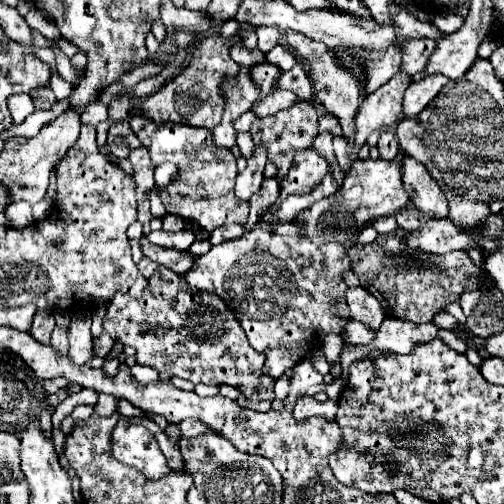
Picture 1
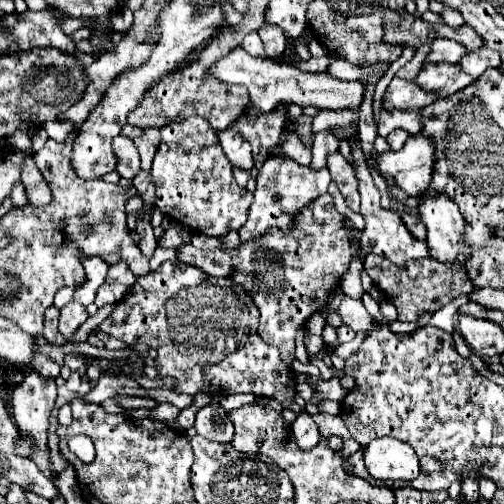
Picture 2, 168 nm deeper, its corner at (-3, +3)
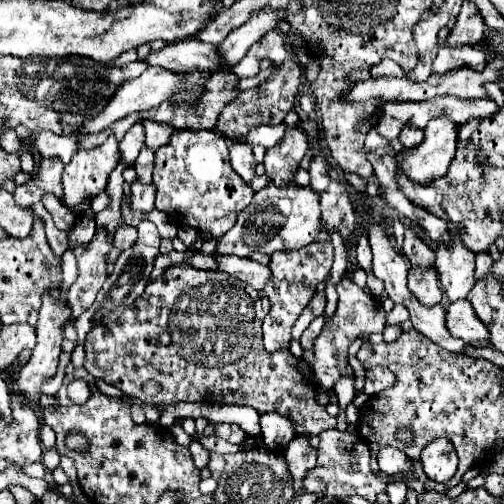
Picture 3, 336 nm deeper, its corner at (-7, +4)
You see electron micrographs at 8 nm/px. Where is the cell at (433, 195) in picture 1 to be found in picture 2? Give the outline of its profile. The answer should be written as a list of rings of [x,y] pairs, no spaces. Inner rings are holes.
[[[446,195],[438,197],[422,197],[420,219],[428,231],[428,247],[430,255],[440,263],[460,263],[468,261],[470,247],[464,241],[464,217],[458,211],[456,203],[452,203]]]

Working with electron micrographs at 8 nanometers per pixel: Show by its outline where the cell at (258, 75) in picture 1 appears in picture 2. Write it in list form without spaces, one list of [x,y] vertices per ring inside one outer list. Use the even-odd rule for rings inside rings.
[[[242,47],[232,49],[228,57],[222,57],[212,65],[212,77],[227,82],[244,85],[250,91],[250,101],[256,109],[274,109],[282,101],[298,103],[300,107],[316,107],[316,109],[358,109],[360,101],[364,101],[362,81],[340,81],[328,73],[306,73],[294,65],[280,65],[278,61],[270,61],[268,57],[252,57]]]

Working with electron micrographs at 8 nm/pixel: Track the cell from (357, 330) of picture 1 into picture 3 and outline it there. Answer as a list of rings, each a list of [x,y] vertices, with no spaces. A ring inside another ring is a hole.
[[[340,282],[336,286],[336,290],[338,290],[338,296],[340,296],[336,314],[334,314],[334,318],[330,318],[326,322],[322,334],[316,338],[316,368],[314,368],[314,376],[316,376],[316,382],[324,390],[330,390],[334,386],[334,382],[338,380],[338,376],[352,374],[352,368],[348,364],[348,348],[350,348],[350,344],[360,334],[372,334],[372,332],[384,330],[382,328],[384,312],[382,314],[376,314],[379,303],[371,295],[366,294],[354,282]]]

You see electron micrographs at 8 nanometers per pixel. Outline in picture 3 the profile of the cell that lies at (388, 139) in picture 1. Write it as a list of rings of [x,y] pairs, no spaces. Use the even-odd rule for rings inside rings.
[[[404,126],[402,132],[400,132],[400,136],[398,136],[398,140],[400,140],[406,148],[412,148],[412,146],[420,144],[422,136],[424,136],[424,132],[422,132],[420,128],[406,128],[406,126]]]

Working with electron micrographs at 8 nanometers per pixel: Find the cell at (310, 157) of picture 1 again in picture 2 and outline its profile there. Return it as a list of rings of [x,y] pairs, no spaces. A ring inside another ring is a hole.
[[[270,155],[268,161],[264,161],[264,165],[258,169],[252,209],[248,211],[246,225],[242,225],[238,229],[240,243],[254,241],[254,239],[262,237],[264,233],[270,233],[272,229],[282,229],[282,231],[292,229],[296,213],[300,213],[300,209],[304,209],[316,197],[326,193],[330,181],[332,179],[330,179],[328,169],[314,171],[314,169],[304,167],[304,165],[298,165],[296,161],[292,161],[286,155]]]

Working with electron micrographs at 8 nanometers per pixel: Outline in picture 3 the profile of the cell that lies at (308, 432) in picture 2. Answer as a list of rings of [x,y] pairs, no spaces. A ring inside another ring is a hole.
[[[298,434],[294,440],[290,440],[290,444],[284,450],[284,458],[288,462],[296,494],[300,494],[300,484],[302,484],[304,472],[308,472],[308,468],[316,466],[316,448],[310,446],[310,436]]]

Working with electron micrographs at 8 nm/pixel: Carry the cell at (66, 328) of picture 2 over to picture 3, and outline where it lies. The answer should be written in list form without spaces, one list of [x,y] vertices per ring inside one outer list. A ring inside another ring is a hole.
[[[102,230],[96,232],[94,240],[88,244],[86,252],[78,258],[78,280],[70,286],[68,292],[68,308],[72,310],[70,320],[76,320],[84,310],[88,310],[98,294],[98,290],[102,288],[104,280],[106,280],[106,264],[104,264],[104,256],[112,250],[112,246],[108,244],[106,236]]]

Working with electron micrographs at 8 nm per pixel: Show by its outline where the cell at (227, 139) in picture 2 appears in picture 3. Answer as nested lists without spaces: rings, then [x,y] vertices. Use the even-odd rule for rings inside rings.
[[[230,144],[230,164],[236,170],[236,174],[242,176],[242,180],[248,184],[256,176],[254,172],[256,160],[254,160],[250,144]]]

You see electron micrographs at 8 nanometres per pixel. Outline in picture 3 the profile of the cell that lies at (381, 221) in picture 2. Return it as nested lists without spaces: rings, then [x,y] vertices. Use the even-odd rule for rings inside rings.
[[[410,264],[408,288],[418,300],[422,300],[428,306],[442,302],[442,290],[438,288],[438,272],[434,266],[430,266],[428,270],[422,270]]]

